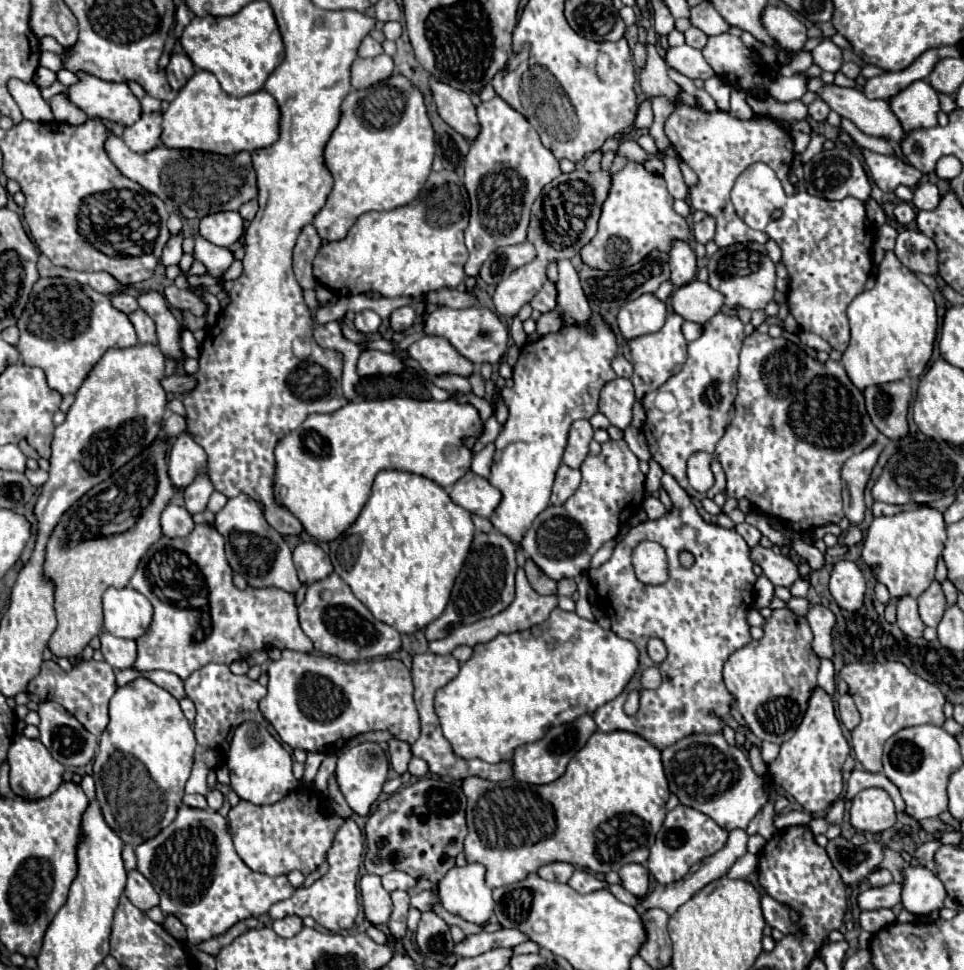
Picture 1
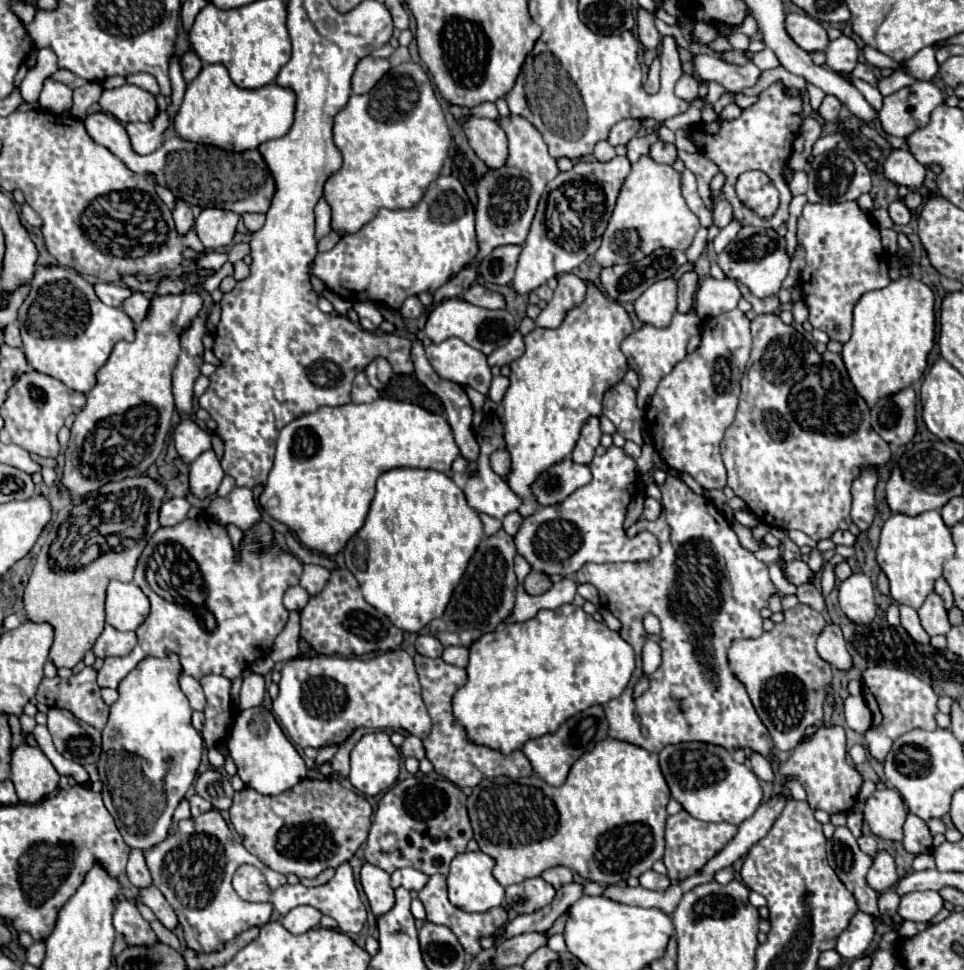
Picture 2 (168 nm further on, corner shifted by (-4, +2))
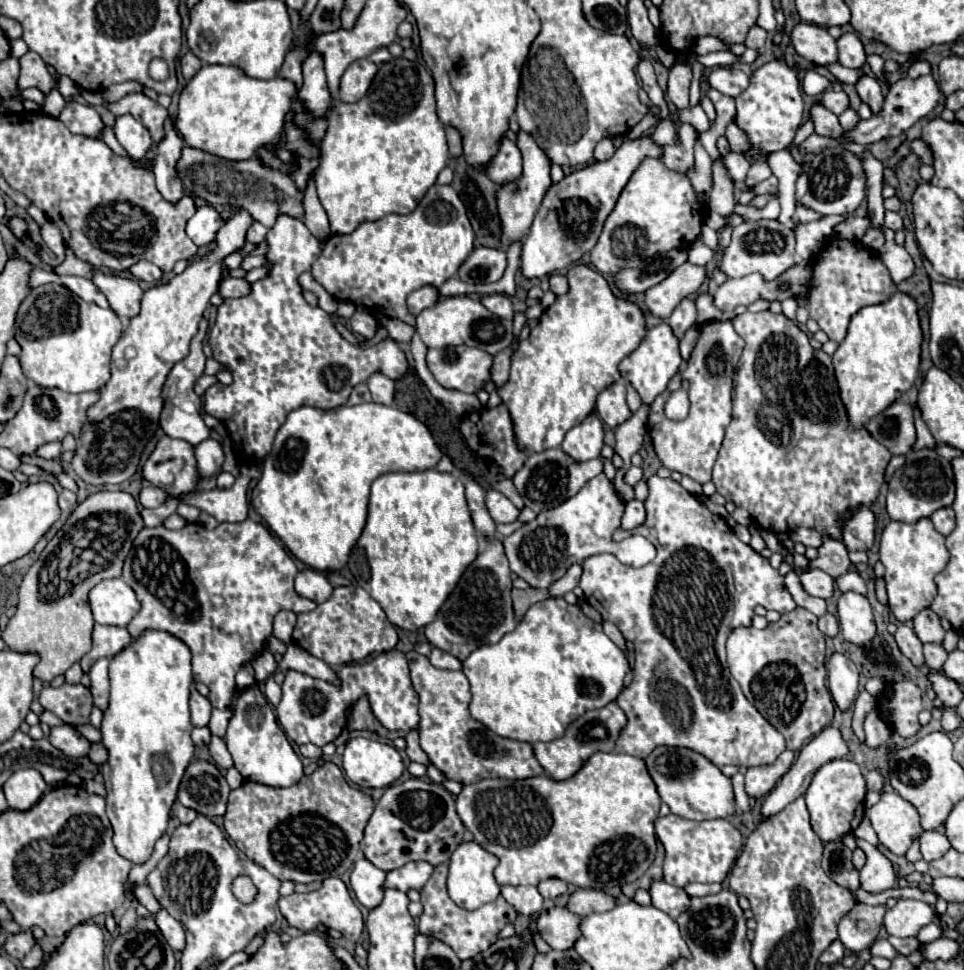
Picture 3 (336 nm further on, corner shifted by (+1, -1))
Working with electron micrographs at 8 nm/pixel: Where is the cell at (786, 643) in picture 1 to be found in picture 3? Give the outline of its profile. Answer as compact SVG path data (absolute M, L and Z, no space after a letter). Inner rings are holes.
M796 607L794 611L780 617L778 623L770 623L766 629L754 627L738 627L730 633L726 641L728 667L732 677L740 683L746 699L760 711L760 715L784 735L786 749L798 751L804 741L816 737L822 729L826 729L834 719L834 701L826 687L826 667L824 667L824 633L818 629L818 619L814 613L804 607Z

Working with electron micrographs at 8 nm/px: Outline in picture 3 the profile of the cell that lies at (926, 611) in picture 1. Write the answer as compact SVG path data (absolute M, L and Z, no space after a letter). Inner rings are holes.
M930 607L922 609L914 617L914 631L916 631L918 639L922 639L922 643L942 643L942 639L944 639L944 629L940 625L940 617Z

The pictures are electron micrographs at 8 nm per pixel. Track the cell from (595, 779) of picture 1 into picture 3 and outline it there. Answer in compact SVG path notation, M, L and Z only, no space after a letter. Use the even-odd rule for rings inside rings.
M594 753L584 767L572 775L566 781L552 781L548 775L538 775L538 777L530 777L530 779L522 779L522 781L510 781L510 779L484 779L478 781L474 785L466 785L462 789L462 793L456 797L456 811L462 819L462 823L466 825L466 829L474 835L474 841L484 847L486 851L490 851L492 855L496 855L500 859L494 877L500 885L538 885L542 879L548 877L558 877L566 883L572 883L576 887L582 889L598 889L598 891L606 891L606 893L620 893L620 887L624 887L626 883L634 883L638 877L642 877L648 867L652 865L652 861L656 859L656 837L654 837L654 821L658 817L660 811L660 795L656 791L656 783L652 781L644 759L640 757L632 757L632 755L624 755L624 753Z

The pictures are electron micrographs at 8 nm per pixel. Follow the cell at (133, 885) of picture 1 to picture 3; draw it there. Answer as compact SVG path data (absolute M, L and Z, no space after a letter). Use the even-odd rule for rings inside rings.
M160 909L154 915L154 921L156 921L158 929L162 931L164 939L170 943L170 947L176 949L176 951L182 951L182 947L184 947L184 927L166 909Z

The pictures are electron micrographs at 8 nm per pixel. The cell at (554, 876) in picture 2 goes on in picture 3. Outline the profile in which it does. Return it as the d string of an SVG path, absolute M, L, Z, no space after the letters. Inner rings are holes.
M552 877L552 879L540 881L540 883L538 883L538 889L540 889L540 893L542 893L544 899L556 899L556 897L560 897L562 893L568 891L568 883L562 881L562 879L554 879L554 877Z

